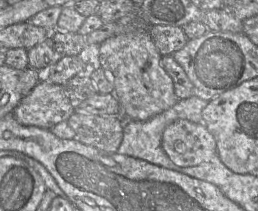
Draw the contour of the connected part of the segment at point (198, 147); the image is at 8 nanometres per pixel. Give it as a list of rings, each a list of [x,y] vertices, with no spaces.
[[[179,119],[163,131],[161,147],[177,166],[191,167],[217,154],[216,141],[203,123]]]

